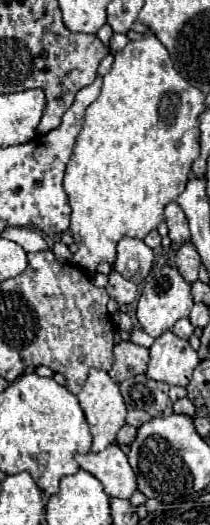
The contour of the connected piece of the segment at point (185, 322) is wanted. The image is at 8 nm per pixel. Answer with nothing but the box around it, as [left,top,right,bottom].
[172,318,194,338]

